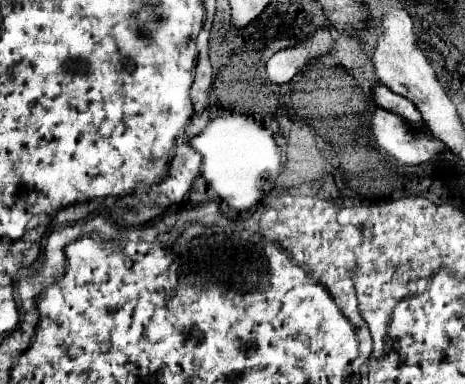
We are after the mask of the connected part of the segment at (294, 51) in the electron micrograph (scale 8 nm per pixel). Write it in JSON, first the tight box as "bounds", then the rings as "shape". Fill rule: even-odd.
{"bounds":[267,28,335,84],"shape":[[[319,28],[311,36],[307,36],[303,42],[295,44],[293,48],[277,52],[267,62],[269,80],[275,84],[289,82],[307,64],[331,54],[333,48],[335,48],[335,40],[333,40],[331,32],[327,28]]]}

